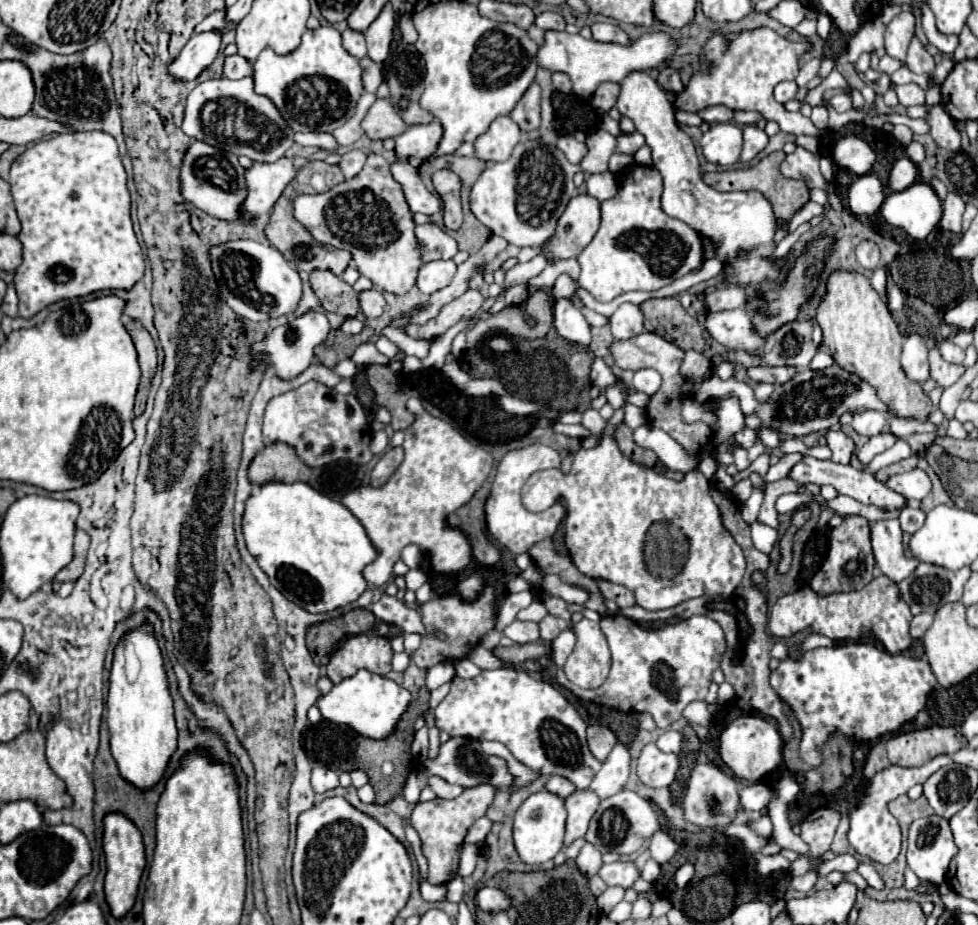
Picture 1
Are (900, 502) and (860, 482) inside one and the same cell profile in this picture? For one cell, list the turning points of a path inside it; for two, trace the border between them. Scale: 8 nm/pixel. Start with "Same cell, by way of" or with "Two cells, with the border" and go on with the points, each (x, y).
Same cell, by way of (880, 487)

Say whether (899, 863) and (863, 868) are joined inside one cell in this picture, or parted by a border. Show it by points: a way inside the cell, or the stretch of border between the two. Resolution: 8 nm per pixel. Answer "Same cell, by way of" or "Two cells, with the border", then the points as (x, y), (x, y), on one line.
Two cells, with the border (872, 863), (873, 867), (875, 868), (875, 871), (877, 871), (877, 873), (881, 876), (881, 879), (885, 881), (886, 888)

